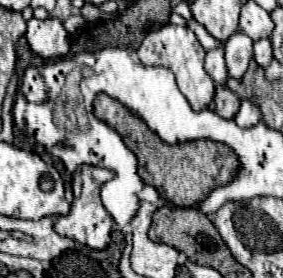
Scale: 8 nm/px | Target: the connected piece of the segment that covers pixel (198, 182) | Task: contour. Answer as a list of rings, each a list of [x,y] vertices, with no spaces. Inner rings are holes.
[[[104,93],[96,95],[92,107],[94,117],[106,121],[112,129],[116,129],[118,135],[124,139],[126,147],[136,155],[138,174],[143,182],[156,188],[162,199],[168,199],[178,207],[192,207],[194,203],[202,201],[212,189],[226,185],[238,167],[236,155],[222,143],[214,143],[208,139],[184,141],[176,145],[164,143],[154,131],[148,129],[142,119],[132,115],[122,103]],[[143,172],[145,175],[142,177]]]

